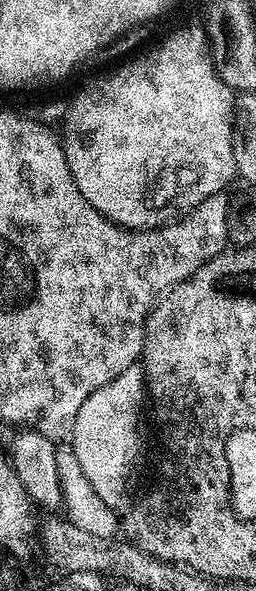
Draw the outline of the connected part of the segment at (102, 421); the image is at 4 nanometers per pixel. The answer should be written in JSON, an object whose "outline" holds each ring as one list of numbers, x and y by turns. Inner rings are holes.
{"outline":[[141,365,129,366,116,380,96,388,76,415,72,435,72,449,79,461,80,469,88,478,96,494,110,507,117,507,126,481,130,478,130,465,138,454,138,413,144,410,146,383]]}

